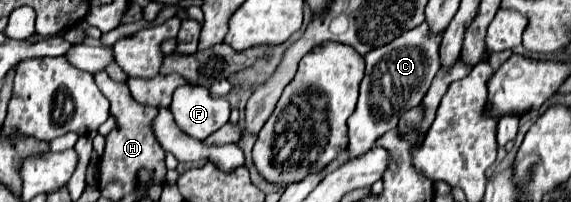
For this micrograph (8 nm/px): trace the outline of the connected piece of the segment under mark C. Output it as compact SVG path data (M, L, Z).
M421 23L419 27L393 39L391 43L377 47L369 51L369 55L365 55L365 77L359 85L357 109L347 123L349 159L365 155L381 135L397 127L399 115L421 105L433 77L439 71L439 45L441 33L435 35L429 31L427 23Z

